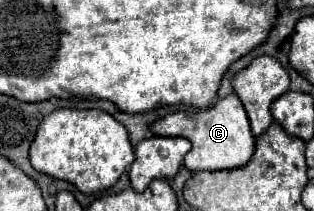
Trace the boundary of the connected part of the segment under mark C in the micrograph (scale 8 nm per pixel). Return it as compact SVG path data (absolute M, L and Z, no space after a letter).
M235 93L195 113L181 111L181 113L167 114L151 125L151 133L161 137L169 135L187 137L191 141L191 151L185 155L185 167L189 171L217 171L217 169L243 167L255 151L255 137L251 133L245 107Z

